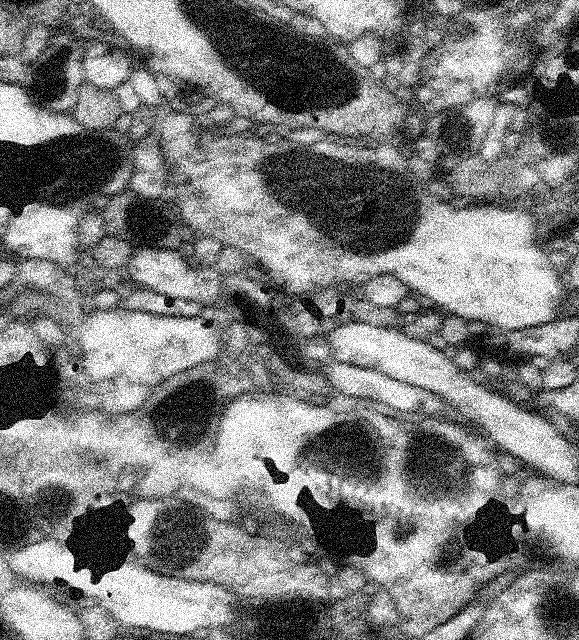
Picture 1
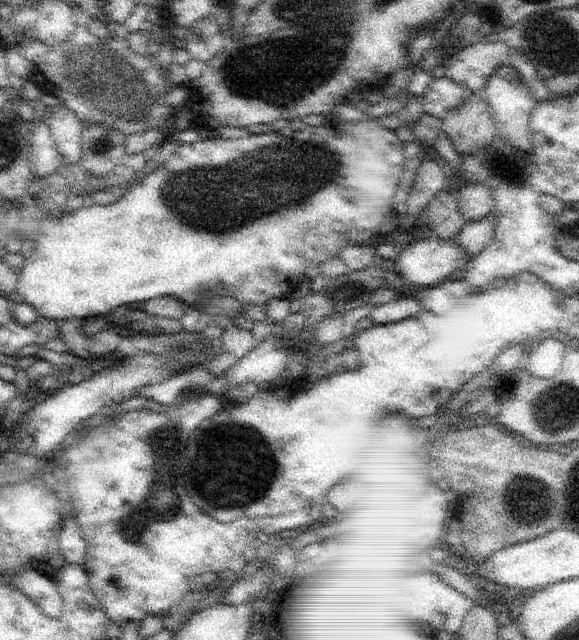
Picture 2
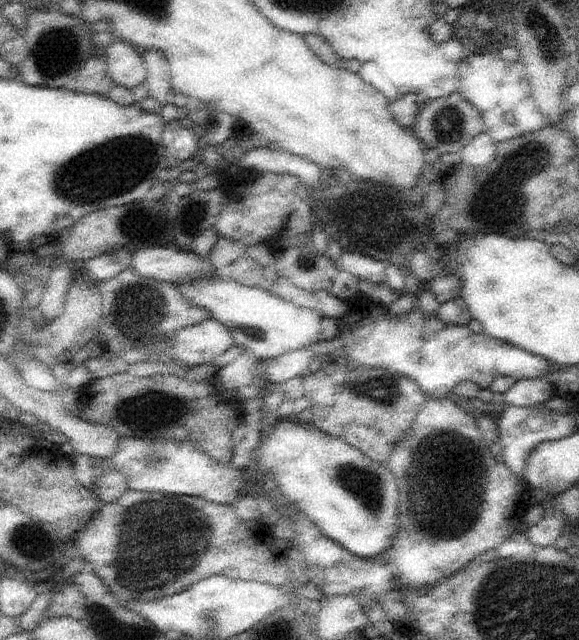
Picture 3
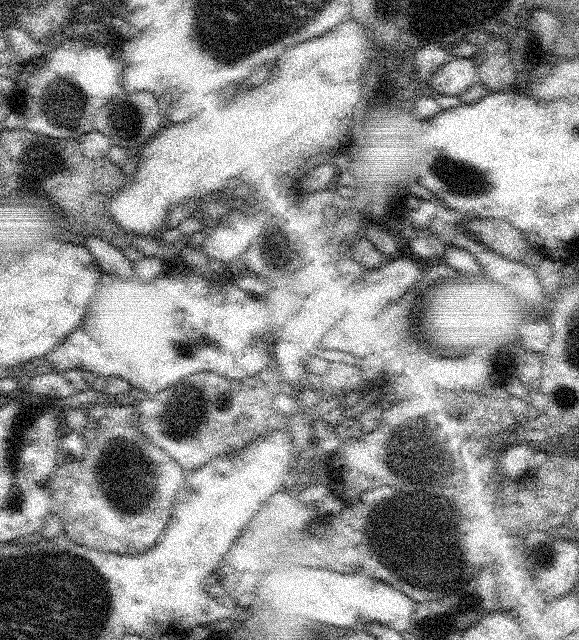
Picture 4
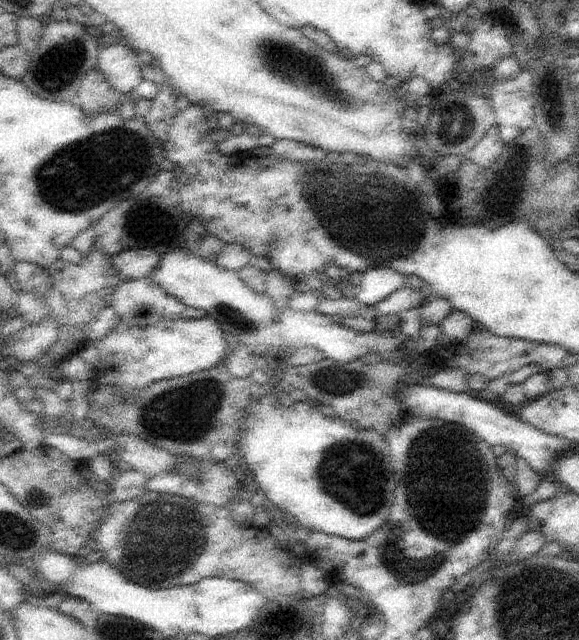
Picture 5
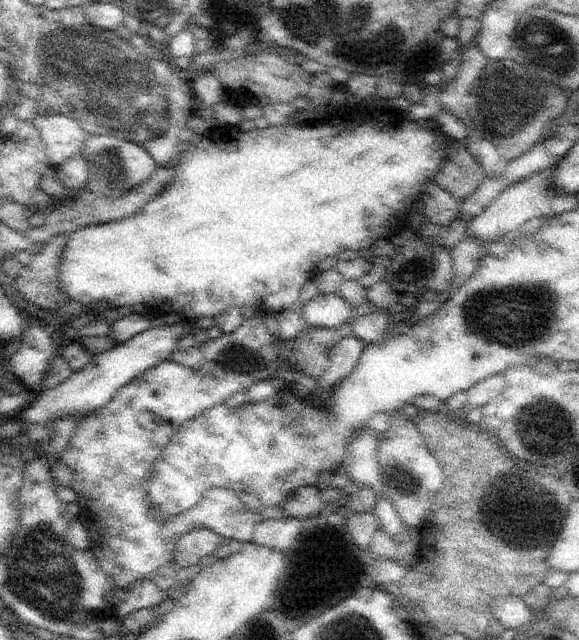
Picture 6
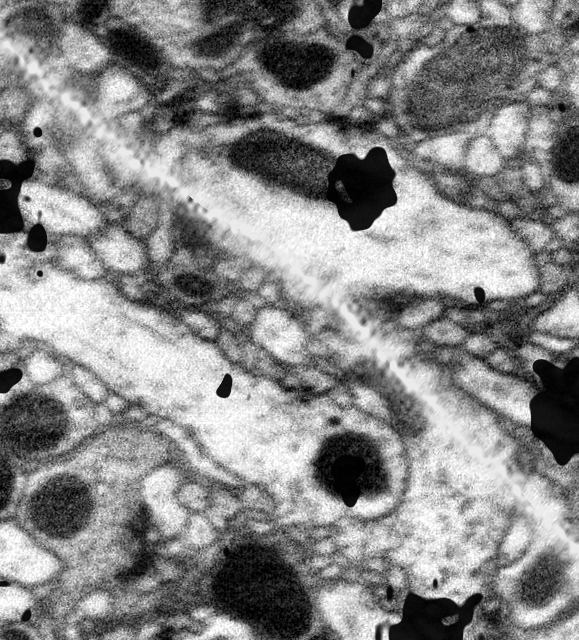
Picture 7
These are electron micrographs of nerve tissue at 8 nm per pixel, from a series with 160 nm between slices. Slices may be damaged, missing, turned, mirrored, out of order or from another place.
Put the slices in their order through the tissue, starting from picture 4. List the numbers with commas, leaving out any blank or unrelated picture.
4, 3, 5, 1, 2, 7, 6

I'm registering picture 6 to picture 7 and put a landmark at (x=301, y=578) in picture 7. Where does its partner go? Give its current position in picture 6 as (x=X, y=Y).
(x=284, y=572)

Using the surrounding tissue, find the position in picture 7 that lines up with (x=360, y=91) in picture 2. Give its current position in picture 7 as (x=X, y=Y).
(x=211, y=85)

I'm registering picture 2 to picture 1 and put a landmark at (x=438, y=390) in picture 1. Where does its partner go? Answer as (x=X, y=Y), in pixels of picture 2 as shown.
(x=131, y=392)

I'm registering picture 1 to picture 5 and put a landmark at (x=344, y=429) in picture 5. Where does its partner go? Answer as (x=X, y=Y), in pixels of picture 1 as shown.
(x=335, y=427)

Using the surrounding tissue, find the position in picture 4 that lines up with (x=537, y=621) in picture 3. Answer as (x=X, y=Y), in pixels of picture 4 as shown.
(x=36, y=612)

